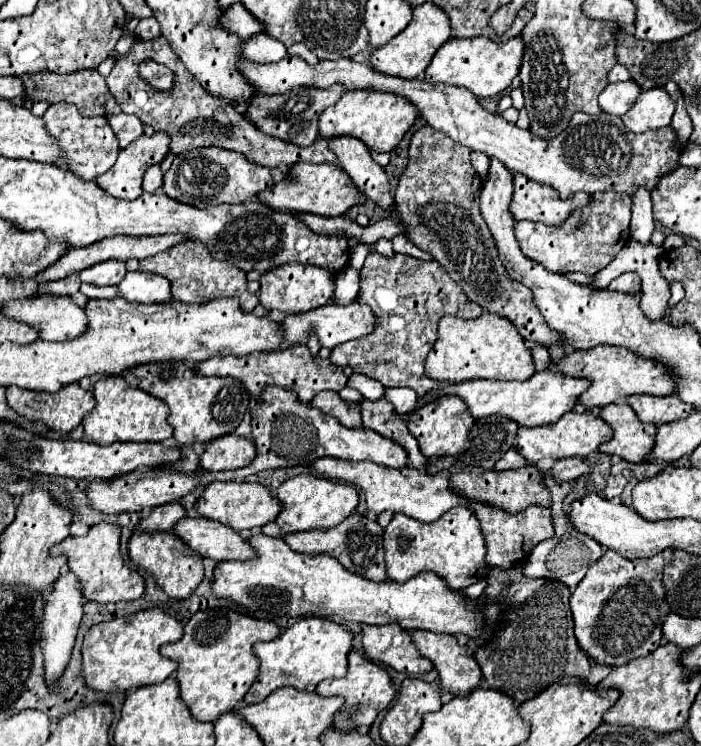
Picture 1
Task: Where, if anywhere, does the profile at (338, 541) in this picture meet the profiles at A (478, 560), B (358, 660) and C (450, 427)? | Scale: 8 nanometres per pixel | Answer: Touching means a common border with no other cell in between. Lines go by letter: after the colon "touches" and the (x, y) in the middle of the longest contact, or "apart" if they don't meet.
A: touches (383, 555)
B: apart
C: apart

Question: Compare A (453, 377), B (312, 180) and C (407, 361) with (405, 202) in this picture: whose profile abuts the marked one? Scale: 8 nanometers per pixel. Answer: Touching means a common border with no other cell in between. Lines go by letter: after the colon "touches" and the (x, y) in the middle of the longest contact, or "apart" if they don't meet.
A: touches (509, 320)
B: touches (317, 213)
C: touches (457, 283)

